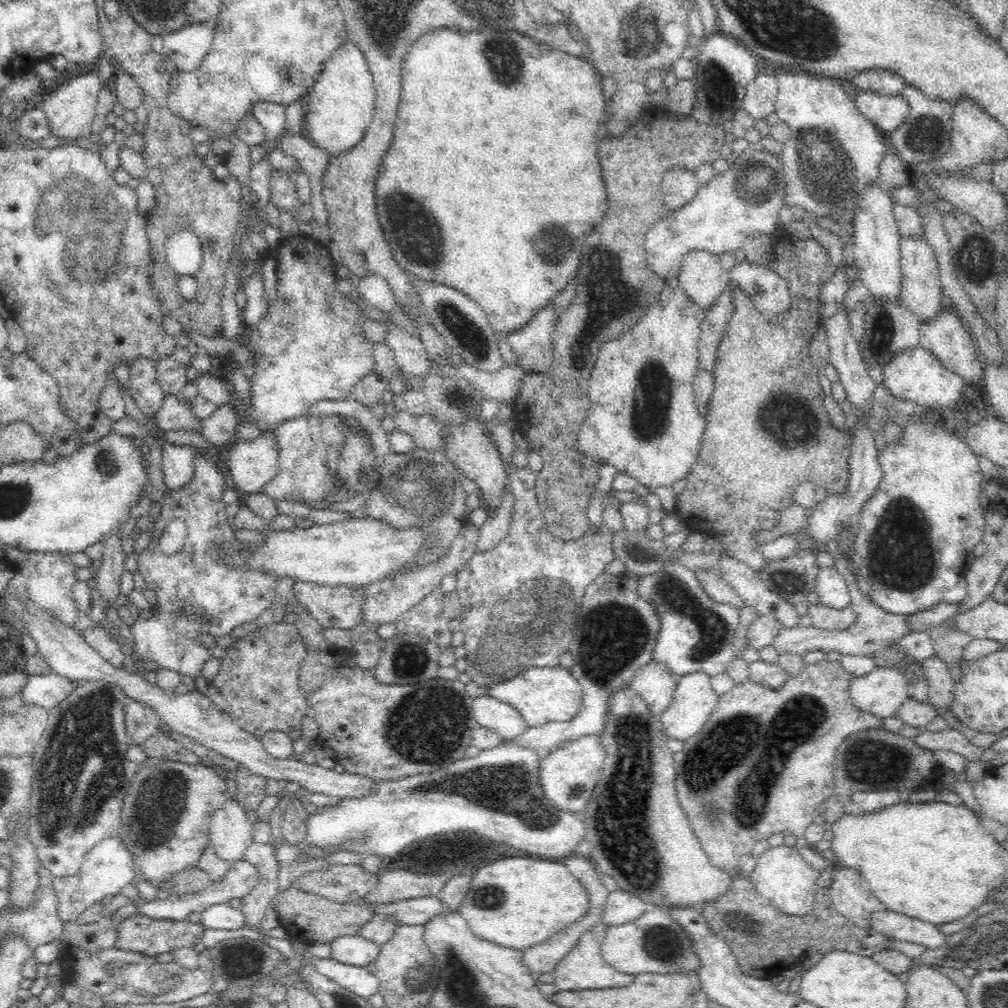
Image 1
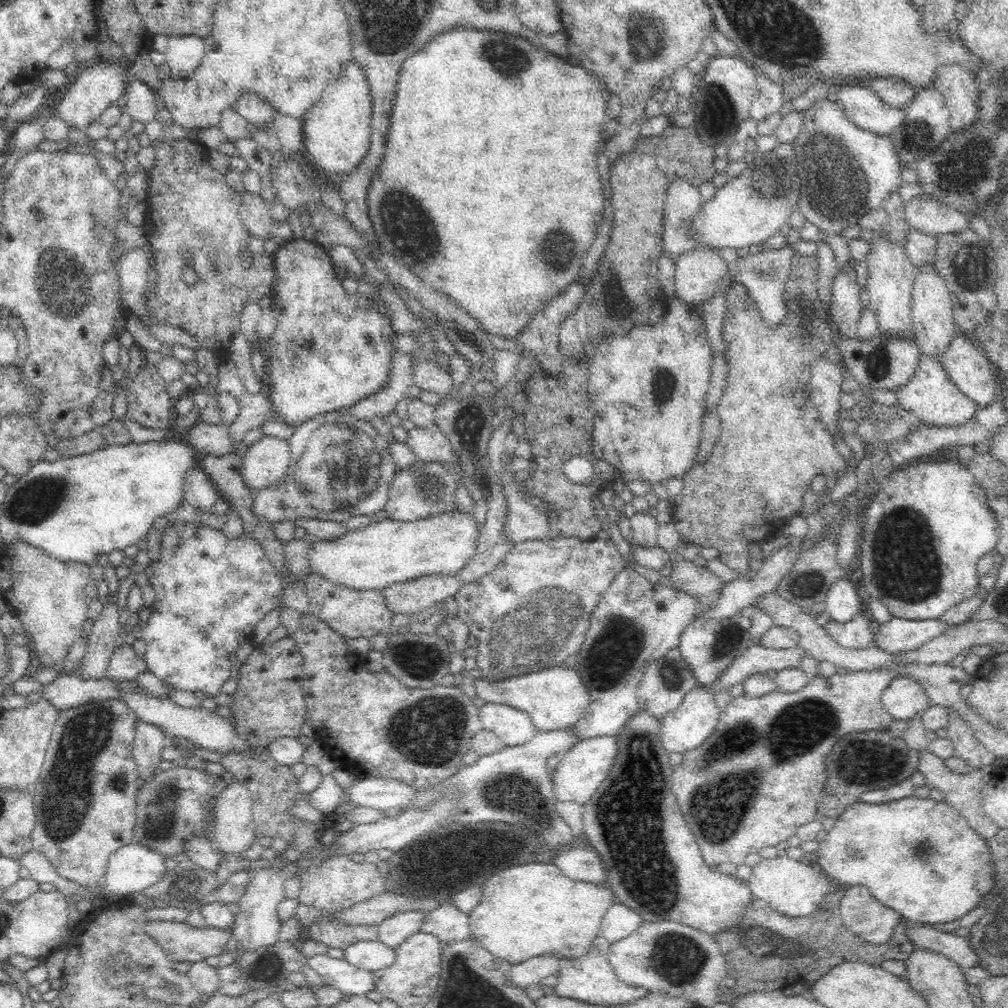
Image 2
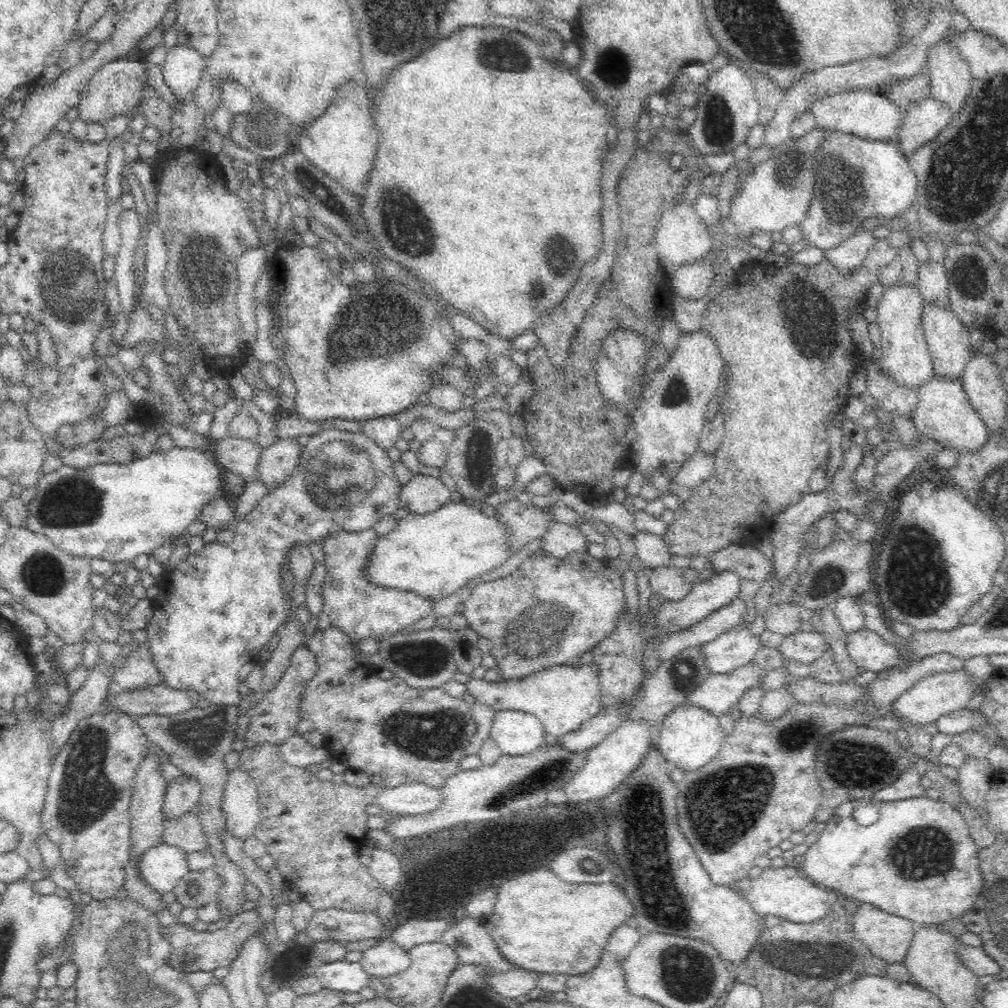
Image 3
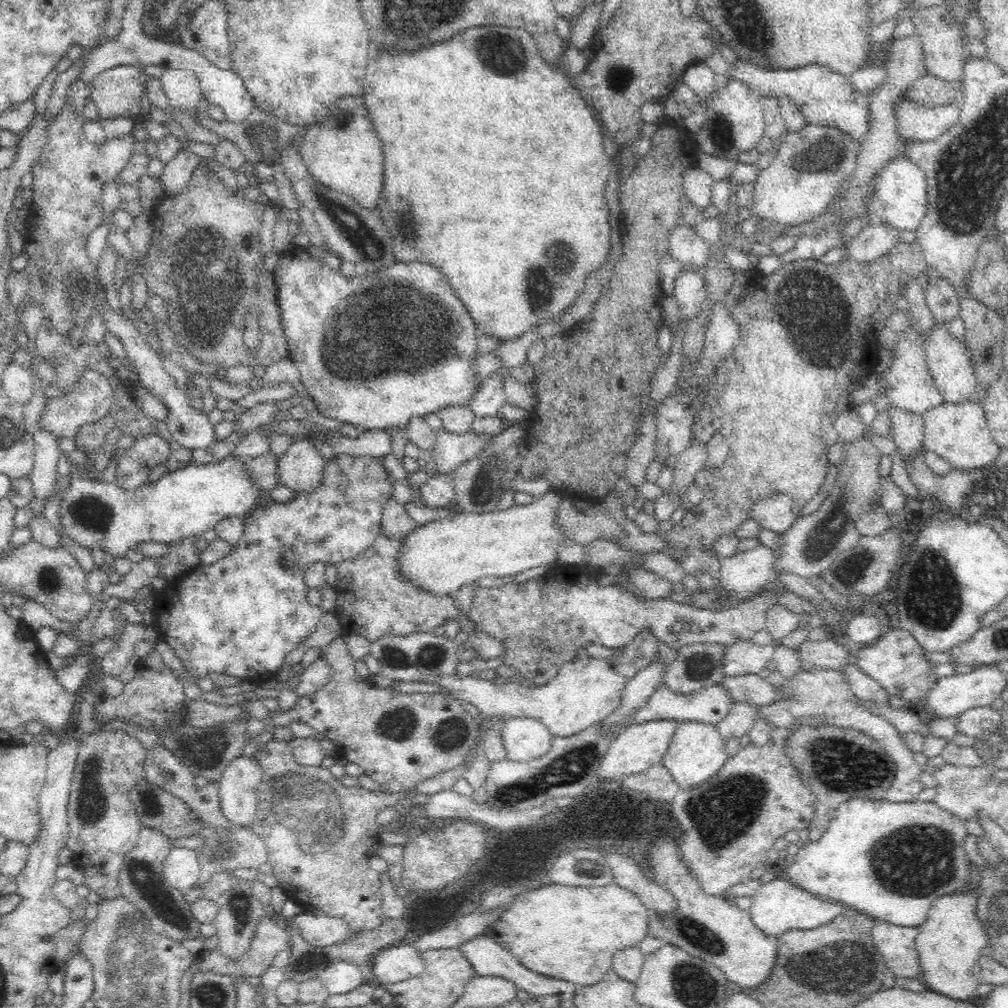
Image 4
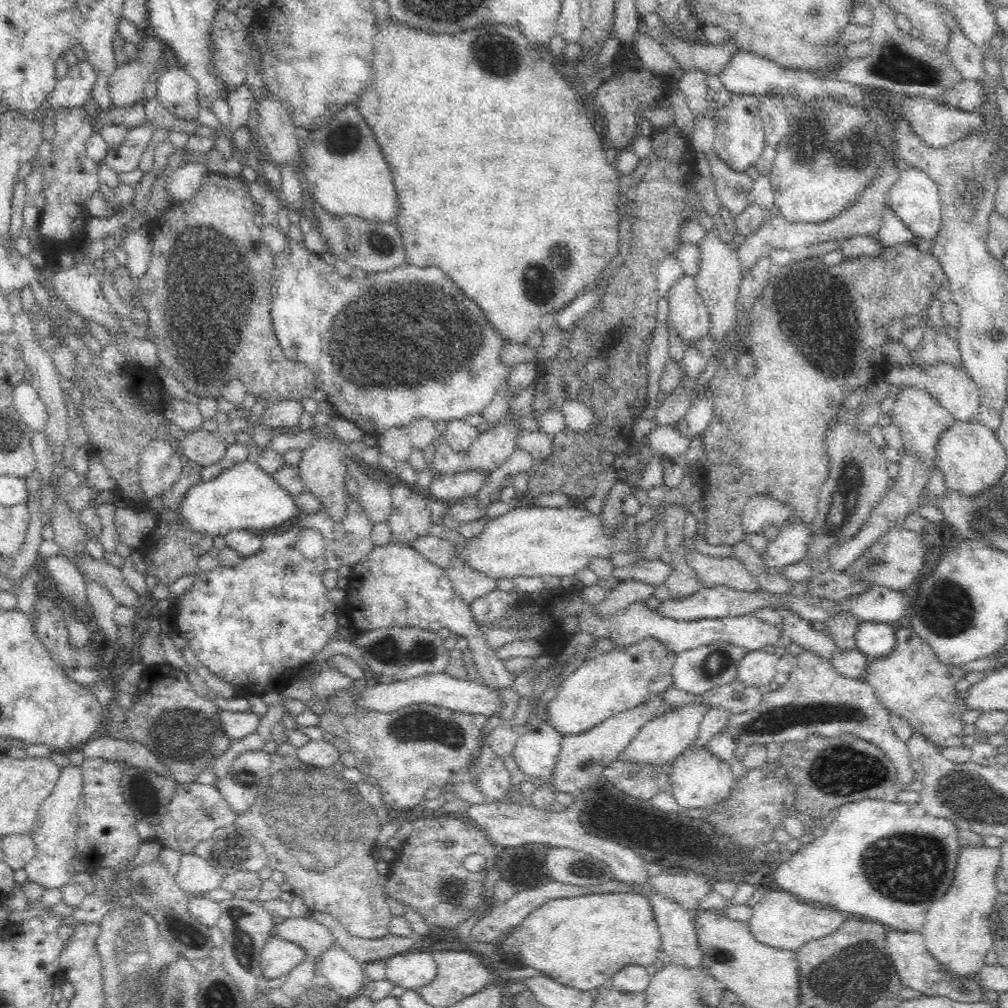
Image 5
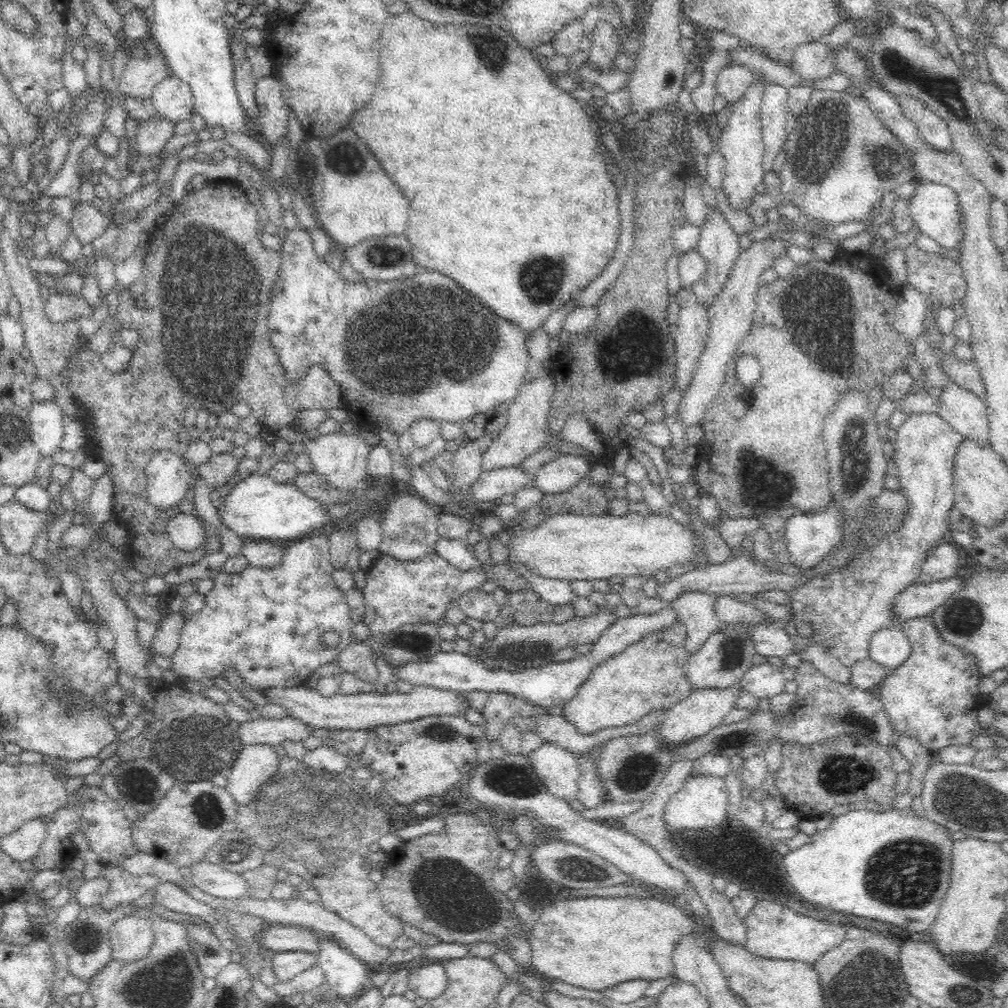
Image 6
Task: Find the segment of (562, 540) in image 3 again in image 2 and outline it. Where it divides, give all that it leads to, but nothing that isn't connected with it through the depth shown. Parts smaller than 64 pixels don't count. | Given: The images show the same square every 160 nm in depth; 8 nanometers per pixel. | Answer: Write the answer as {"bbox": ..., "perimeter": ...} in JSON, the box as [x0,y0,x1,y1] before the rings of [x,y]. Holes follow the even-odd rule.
{"bbox":[501,468,551,542],"perimeter":[[[508,468],[501,472],[501,484],[507,498],[507,519],[503,530],[515,542],[527,540],[549,541],[551,533],[549,515],[527,502],[516,490],[518,475],[512,477]]]}

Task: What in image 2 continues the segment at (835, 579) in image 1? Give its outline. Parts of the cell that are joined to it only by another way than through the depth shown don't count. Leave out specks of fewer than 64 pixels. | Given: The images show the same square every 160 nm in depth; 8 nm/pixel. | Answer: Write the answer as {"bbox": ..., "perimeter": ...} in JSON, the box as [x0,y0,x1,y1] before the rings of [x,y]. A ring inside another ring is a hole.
{"bbox":[822,580,861,624],"perimeter":[[[844,580],[836,581],[826,595],[822,606],[828,614],[827,619],[840,624],[854,620],[854,617],[861,612],[861,594],[860,586]]]}

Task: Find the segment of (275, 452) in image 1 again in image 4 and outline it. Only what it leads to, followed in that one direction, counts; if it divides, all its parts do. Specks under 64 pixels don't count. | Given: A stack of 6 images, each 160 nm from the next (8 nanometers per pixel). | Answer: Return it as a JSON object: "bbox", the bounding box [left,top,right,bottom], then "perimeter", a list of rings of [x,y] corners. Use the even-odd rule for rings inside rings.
{"bbox":[277,439,326,493],"perimeter":[[[298,439],[285,455],[277,457],[277,478],[297,493],[311,493],[323,485],[326,463],[316,449],[316,441]]]}

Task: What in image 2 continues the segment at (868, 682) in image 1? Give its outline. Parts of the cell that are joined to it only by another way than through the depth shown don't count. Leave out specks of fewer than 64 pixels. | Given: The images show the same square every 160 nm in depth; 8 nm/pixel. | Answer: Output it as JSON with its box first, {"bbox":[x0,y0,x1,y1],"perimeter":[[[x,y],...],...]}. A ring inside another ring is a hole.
{"bbox":[882,676,934,720],"perimeter":[[[908,676],[896,679],[882,695],[884,710],[888,711],[893,720],[920,719],[934,704],[931,703],[924,687],[919,680]]]}

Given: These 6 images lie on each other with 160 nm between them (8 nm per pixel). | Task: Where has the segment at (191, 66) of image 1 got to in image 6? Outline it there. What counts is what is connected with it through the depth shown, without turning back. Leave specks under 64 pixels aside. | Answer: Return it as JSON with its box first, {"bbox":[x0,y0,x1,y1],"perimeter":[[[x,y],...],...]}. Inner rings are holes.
{"bbox":[150,72,195,125],"perimeter":[[[171,72],[166,80],[154,88],[150,100],[156,116],[175,125],[182,120],[189,120],[195,113],[190,87]]]}

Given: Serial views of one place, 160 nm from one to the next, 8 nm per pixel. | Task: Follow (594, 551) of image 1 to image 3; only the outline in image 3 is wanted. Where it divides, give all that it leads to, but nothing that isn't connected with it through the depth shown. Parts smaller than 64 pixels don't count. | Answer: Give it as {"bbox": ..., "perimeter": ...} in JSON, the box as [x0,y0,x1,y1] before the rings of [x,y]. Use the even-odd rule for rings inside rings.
{"bbox":[463,553,626,679],"perimeter":[[[572,553],[563,559],[548,554],[535,561],[528,557],[520,570],[511,576],[472,588],[464,598],[463,616],[479,636],[490,640],[490,654],[495,658],[503,679],[527,677],[554,665],[577,662],[582,652],[593,649],[617,629],[619,616],[626,612],[622,579],[608,559],[596,561],[590,553]]]}

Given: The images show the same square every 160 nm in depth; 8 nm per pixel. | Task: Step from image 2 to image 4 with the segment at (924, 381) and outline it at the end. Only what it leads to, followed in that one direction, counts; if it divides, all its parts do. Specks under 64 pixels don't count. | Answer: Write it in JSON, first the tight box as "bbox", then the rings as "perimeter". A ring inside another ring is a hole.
{"bbox":[923,400,998,471],"perimeter":[[[976,400],[954,405],[944,402],[938,408],[929,410],[923,418],[925,451],[934,452],[948,462],[952,471],[975,471],[983,469],[998,458],[998,447],[988,429],[985,410]]]}

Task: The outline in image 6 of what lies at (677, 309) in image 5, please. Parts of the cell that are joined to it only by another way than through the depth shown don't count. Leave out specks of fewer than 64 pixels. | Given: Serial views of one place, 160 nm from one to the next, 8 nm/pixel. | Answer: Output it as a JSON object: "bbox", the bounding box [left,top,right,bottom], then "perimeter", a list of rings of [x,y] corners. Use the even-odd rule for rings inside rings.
{"bbox":[675,288,709,394],"perimeter":[[[681,288],[680,314],[676,323],[675,385],[681,394],[692,384],[700,358],[703,356],[709,330],[708,308],[698,303],[691,288]]]}

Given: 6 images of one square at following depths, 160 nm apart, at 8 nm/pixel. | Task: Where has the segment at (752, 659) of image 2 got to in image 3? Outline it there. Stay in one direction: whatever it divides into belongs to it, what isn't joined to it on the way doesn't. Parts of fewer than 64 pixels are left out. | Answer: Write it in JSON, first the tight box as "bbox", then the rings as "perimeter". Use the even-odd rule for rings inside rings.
{"bbox":[682,663,765,716],"perimeter":[[[748,663],[728,674],[712,673],[686,698],[682,705],[692,705],[721,716],[733,714],[736,704],[745,692],[756,687],[758,676],[765,674],[756,664]]]}

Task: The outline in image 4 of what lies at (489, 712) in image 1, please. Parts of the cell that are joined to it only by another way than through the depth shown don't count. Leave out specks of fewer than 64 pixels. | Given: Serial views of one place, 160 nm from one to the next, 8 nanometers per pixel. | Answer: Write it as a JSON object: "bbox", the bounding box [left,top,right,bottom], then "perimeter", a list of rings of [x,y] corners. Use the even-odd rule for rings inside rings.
{"bbox":[501,717,555,764],"perimeter":[[[532,717],[506,718],[501,735],[508,759],[525,764],[546,756],[555,737],[541,720]]]}

